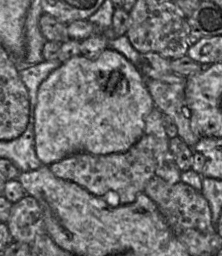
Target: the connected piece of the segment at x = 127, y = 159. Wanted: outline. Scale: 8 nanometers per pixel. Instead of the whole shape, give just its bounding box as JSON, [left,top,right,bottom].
[49,107,169,205]

